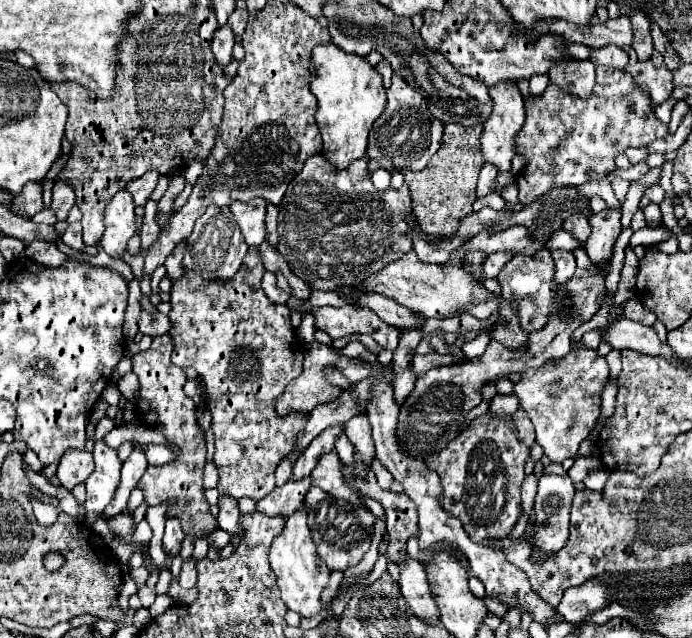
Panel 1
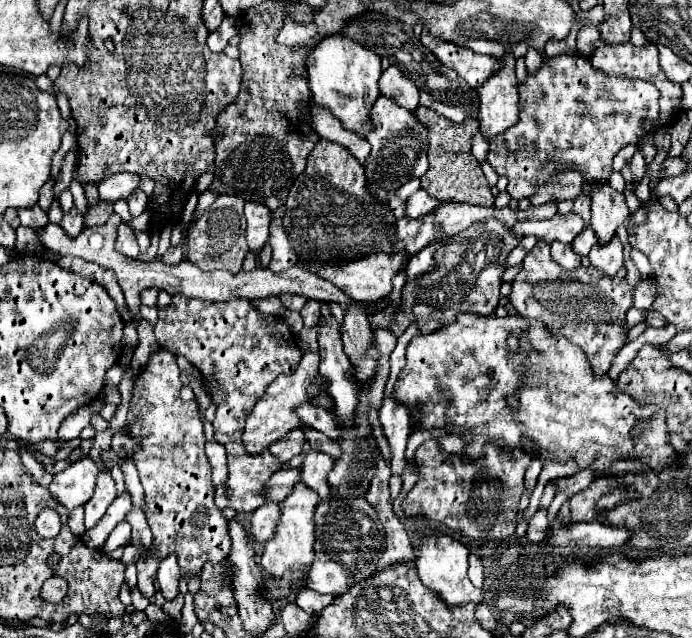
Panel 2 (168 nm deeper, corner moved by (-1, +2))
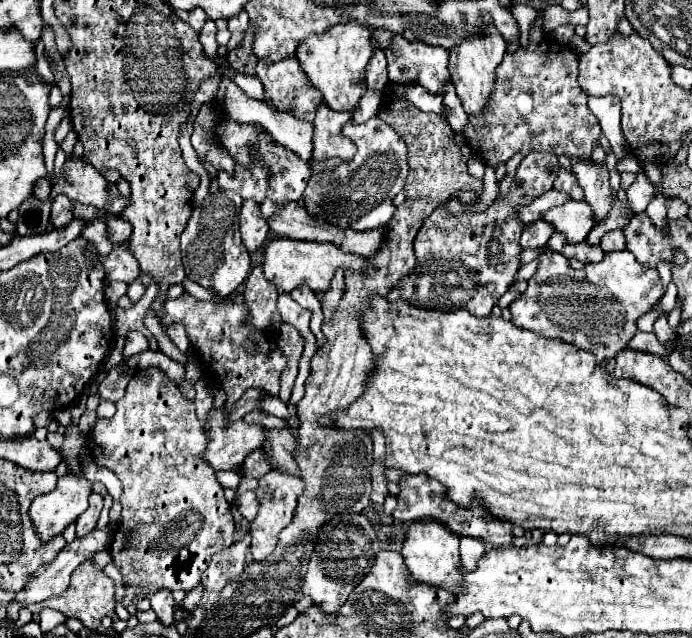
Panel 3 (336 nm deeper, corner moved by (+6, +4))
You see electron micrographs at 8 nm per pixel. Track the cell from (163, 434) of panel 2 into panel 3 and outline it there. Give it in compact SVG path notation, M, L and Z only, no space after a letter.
M148 368L132 376L124 398L116 404L116 414L94 424L92 440L88 438L86 446L94 462L116 472L124 486L124 494L120 498L122 524L110 548L112 560L122 568L124 582L130 586L126 590L124 606L132 602L138 588L142 586L148 594L156 592L160 586L168 588L170 592L188 592L194 588L200 582L202 572L208 568L212 554L228 548L234 542L236 532L224 490L216 482L212 466L202 458L206 450L206 438L194 414L194 402L184 398L178 386L160 368Z

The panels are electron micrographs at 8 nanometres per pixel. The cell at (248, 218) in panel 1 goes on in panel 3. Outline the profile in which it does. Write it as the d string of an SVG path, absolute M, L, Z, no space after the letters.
M244 200L242 210L240 210L240 232L242 232L242 244L246 246L250 254L266 242L270 228L268 228L268 222L260 214L258 202Z

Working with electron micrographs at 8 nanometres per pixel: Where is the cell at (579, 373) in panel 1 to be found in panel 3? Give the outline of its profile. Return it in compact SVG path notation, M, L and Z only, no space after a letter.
M544 250L538 256L536 274L528 280L528 288L522 292L522 296L510 304L510 312L512 312L512 322L516 322L516 326L524 326L548 338L560 338L564 342L582 346L584 350L596 356L596 362L604 366L606 372L612 372L614 356L620 350L624 350L624 346L628 346L630 338L636 334L636 320L642 314L646 314L650 306L660 300L662 294L664 294L664 288L660 284L656 268L640 266L634 254L628 250L606 252L600 262L586 264L584 270L574 270L562 254Z

